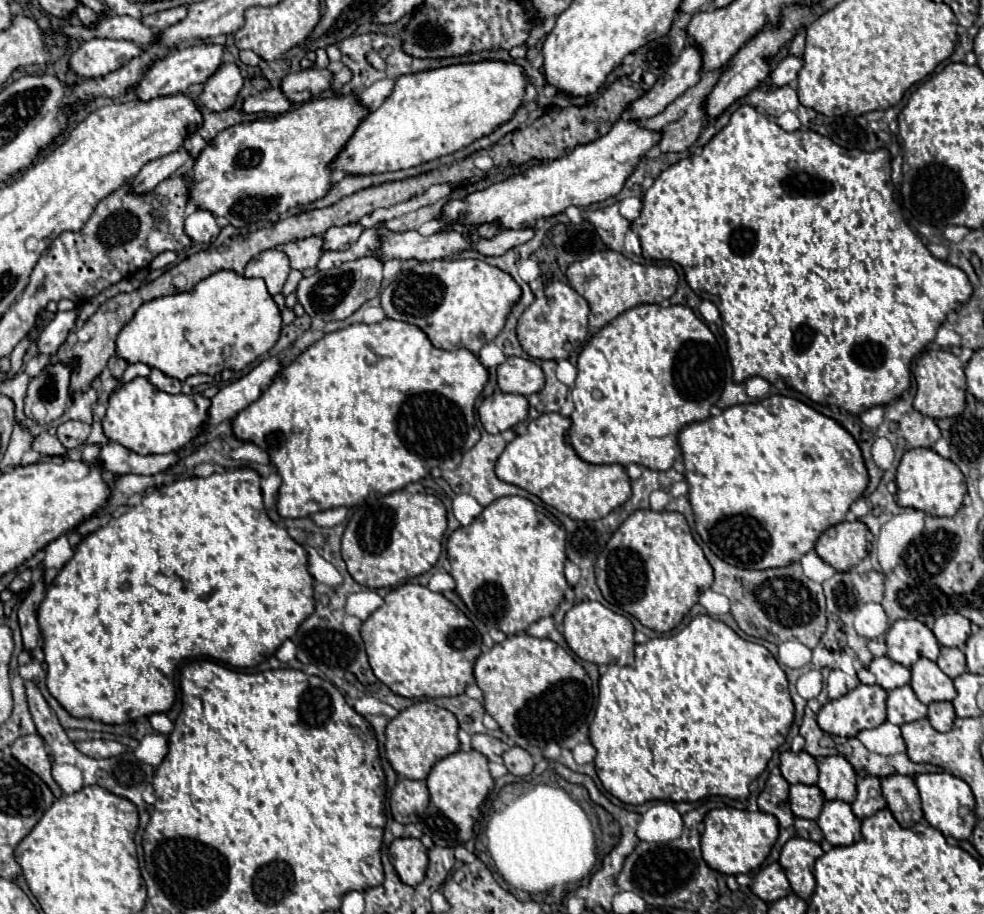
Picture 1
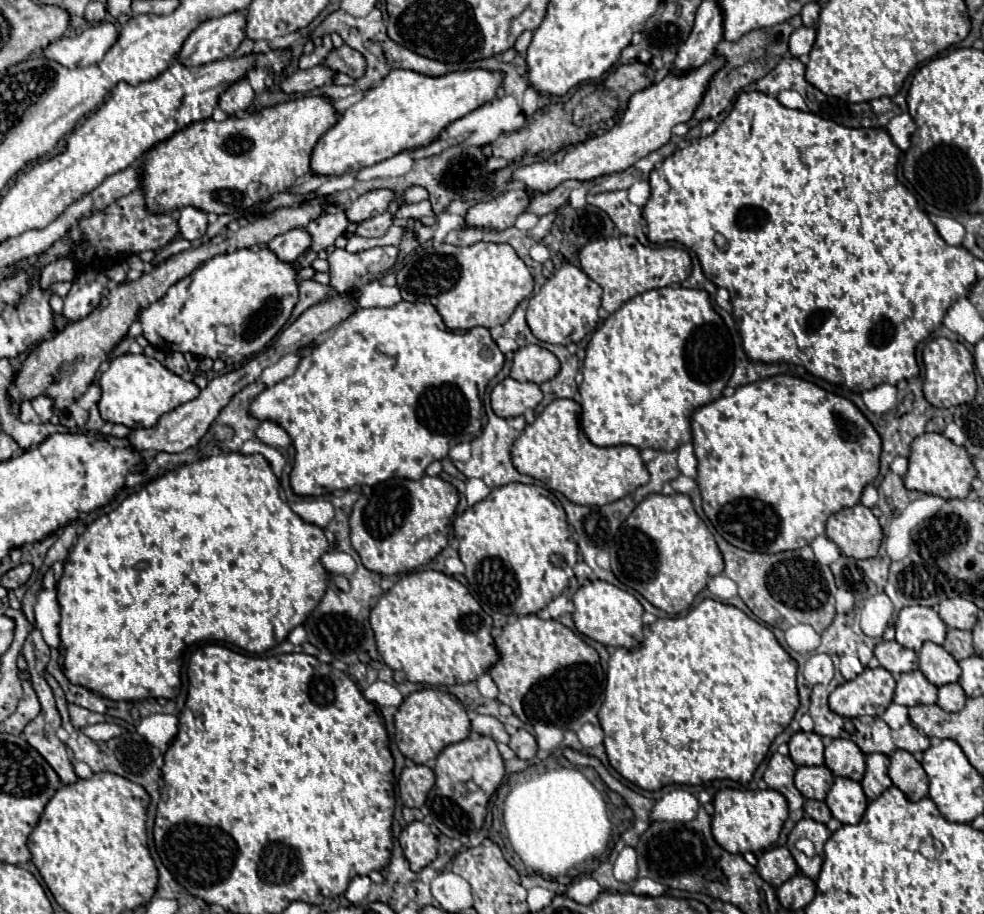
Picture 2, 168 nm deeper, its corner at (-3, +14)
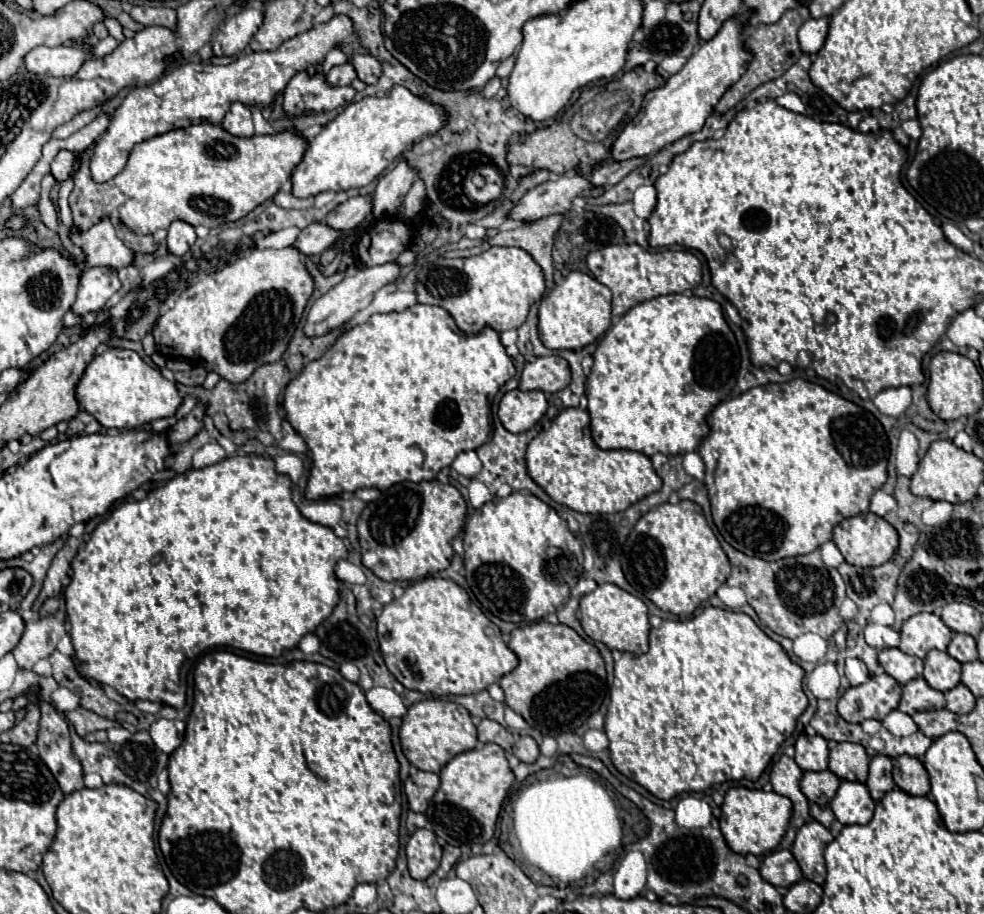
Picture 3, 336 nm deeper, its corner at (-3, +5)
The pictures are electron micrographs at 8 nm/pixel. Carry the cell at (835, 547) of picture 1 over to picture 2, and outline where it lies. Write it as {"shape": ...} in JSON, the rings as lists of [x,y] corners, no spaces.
{"shape":[[[860,503],[834,513],[828,519],[826,535],[846,557],[854,559],[876,557],[884,537],[878,517],[874,517],[874,513]]]}

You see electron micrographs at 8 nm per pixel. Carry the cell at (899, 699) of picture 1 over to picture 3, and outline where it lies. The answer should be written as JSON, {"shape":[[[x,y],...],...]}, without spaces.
{"shape":[[[918,676],[910,680],[904,690],[902,690],[902,700],[898,710],[904,714],[916,714],[922,710],[934,710],[934,708],[944,708],[944,694],[930,688],[928,682]]]}

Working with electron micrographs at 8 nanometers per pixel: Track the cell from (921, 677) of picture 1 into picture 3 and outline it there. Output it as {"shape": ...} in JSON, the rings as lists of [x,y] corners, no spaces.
{"shape":[[[930,650],[924,658],[924,680],[938,692],[946,692],[960,684],[962,664],[948,652]]]}

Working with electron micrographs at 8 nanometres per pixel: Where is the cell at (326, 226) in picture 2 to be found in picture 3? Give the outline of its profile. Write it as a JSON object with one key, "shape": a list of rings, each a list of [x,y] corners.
{"shape":[[[356,196],[356,198],[348,198],[346,202],[342,202],[340,206],[336,206],[328,216],[326,216],[326,224],[338,232],[350,232],[354,230],[368,214],[370,214],[370,196]]]}

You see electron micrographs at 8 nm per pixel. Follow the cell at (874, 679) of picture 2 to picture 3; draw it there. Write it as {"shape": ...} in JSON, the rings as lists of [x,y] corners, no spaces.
{"shape":[[[888,674],[872,676],[860,686],[848,688],[838,700],[838,714],[852,724],[858,724],[866,718],[882,720],[900,702],[900,686]]]}

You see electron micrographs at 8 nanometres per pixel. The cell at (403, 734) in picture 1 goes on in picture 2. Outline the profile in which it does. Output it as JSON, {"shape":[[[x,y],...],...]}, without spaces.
{"shape":[[[426,687],[426,689],[412,693],[398,707],[398,713],[394,719],[396,719],[394,741],[396,741],[398,749],[402,751],[404,757],[408,757],[420,765],[430,765],[432,761],[436,761],[438,753],[446,745],[464,741],[470,735],[470,719],[466,715],[464,705],[454,695],[450,695],[448,691],[442,691],[442,689]]]}

